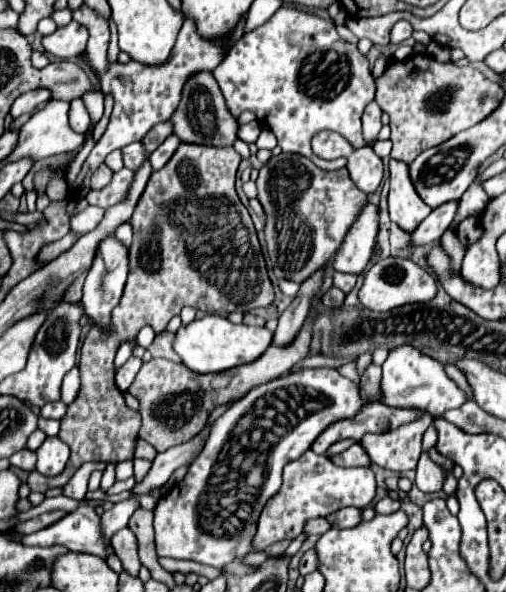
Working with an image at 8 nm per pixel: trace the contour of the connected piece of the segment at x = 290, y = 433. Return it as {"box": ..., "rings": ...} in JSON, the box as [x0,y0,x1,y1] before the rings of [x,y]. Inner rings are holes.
{"box":[153,369,368,567],"rings":[[[298,369],[298,371],[292,371],[288,373],[286,377],[280,377],[276,381],[270,381],[270,383],[264,383],[256,389],[252,389],[246,397],[242,397],[240,401],[232,403],[212,425],[212,431],[210,431],[210,437],[204,445],[204,451],[194,459],[194,463],[190,465],[190,471],[186,473],[186,477],[174,485],[170,489],[168,495],[164,495],[158,505],[153,511],[154,519],[154,543],[156,546],[156,555],[158,557],[172,557],[172,559],[190,559],[190,561],[196,561],[196,563],[202,563],[202,565],[210,565],[210,567],[224,567],[228,565],[228,549],[252,549],[252,539],[256,535],[256,525],[258,525],[258,517],[264,509],[264,505],[268,503],[270,497],[274,497],[278,491],[280,491],[280,485],[282,485],[282,469],[286,463],[290,461],[296,461],[304,451],[308,451],[312,447],[312,443],[316,441],[316,437],[328,429],[332,423],[336,421],[342,421],[342,419],[352,419],[356,417],[356,413],[360,413],[360,409],[368,403],[368,399],[362,399],[359,393],[359,385],[348,380],[340,375],[337,369]],[[208,487],[210,487],[210,525],[208,525]]]}

